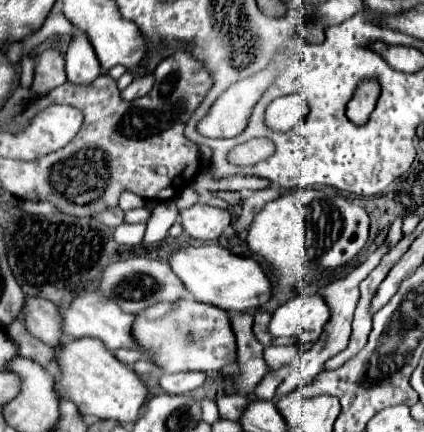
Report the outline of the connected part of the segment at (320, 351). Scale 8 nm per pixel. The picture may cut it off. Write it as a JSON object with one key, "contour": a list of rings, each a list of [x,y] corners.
{"contour":[[[383,240],[383,242],[377,246],[377,250],[371,252],[371,254],[367,256],[367,260],[365,260],[361,266],[357,266],[357,268],[351,270],[349,274],[345,274],[345,276],[341,276],[341,278],[335,278],[335,280],[331,280],[329,284],[325,284],[325,286],[319,288],[317,294],[327,302],[327,306],[329,306],[329,310],[331,310],[331,322],[325,326],[321,338],[319,338],[311,348],[307,348],[307,350],[301,354],[301,358],[299,358],[297,364],[293,364],[289,376],[283,380],[283,384],[281,384],[279,390],[277,390],[275,400],[281,398],[283,394],[293,392],[293,390],[299,388],[301,384],[311,382],[311,380],[323,370],[323,364],[325,364],[329,358],[333,358],[335,354],[339,354],[339,352],[343,352],[343,350],[347,348],[347,344],[349,344],[349,336],[351,336],[351,320],[353,320],[353,312],[355,312],[357,302],[359,302],[359,284],[361,284],[363,278],[367,278],[367,274],[379,264],[379,260],[381,260],[387,252],[389,252],[389,244],[387,244],[387,240]]]}

